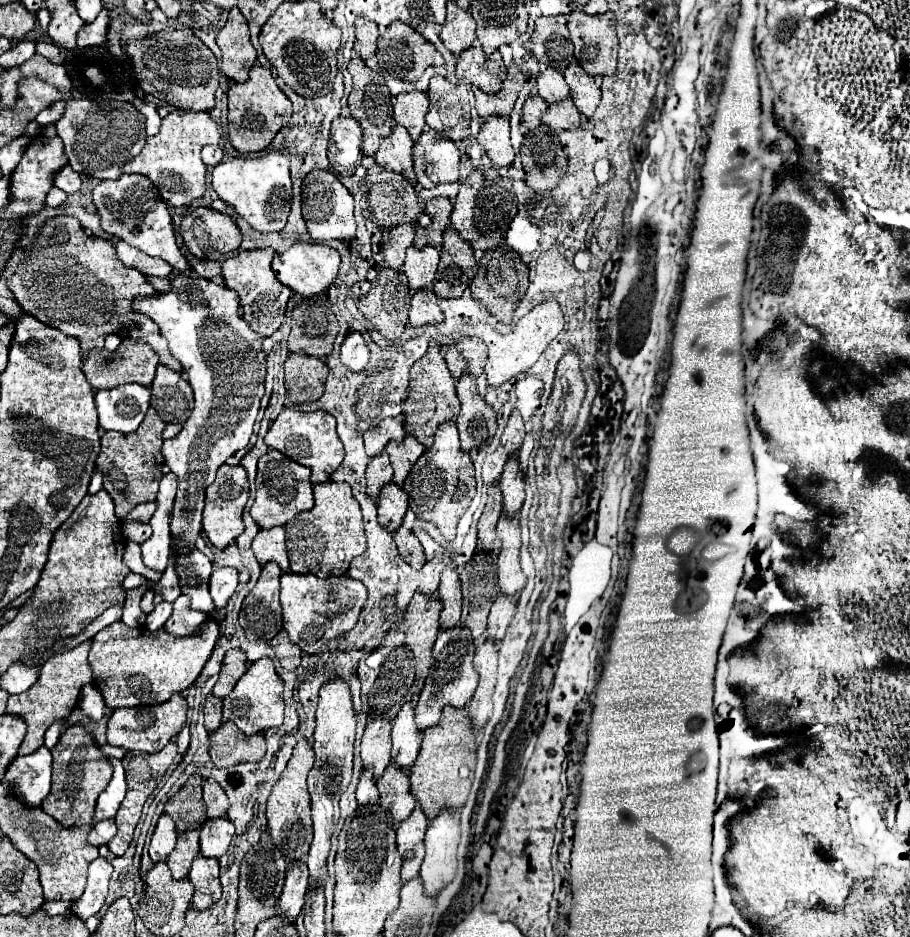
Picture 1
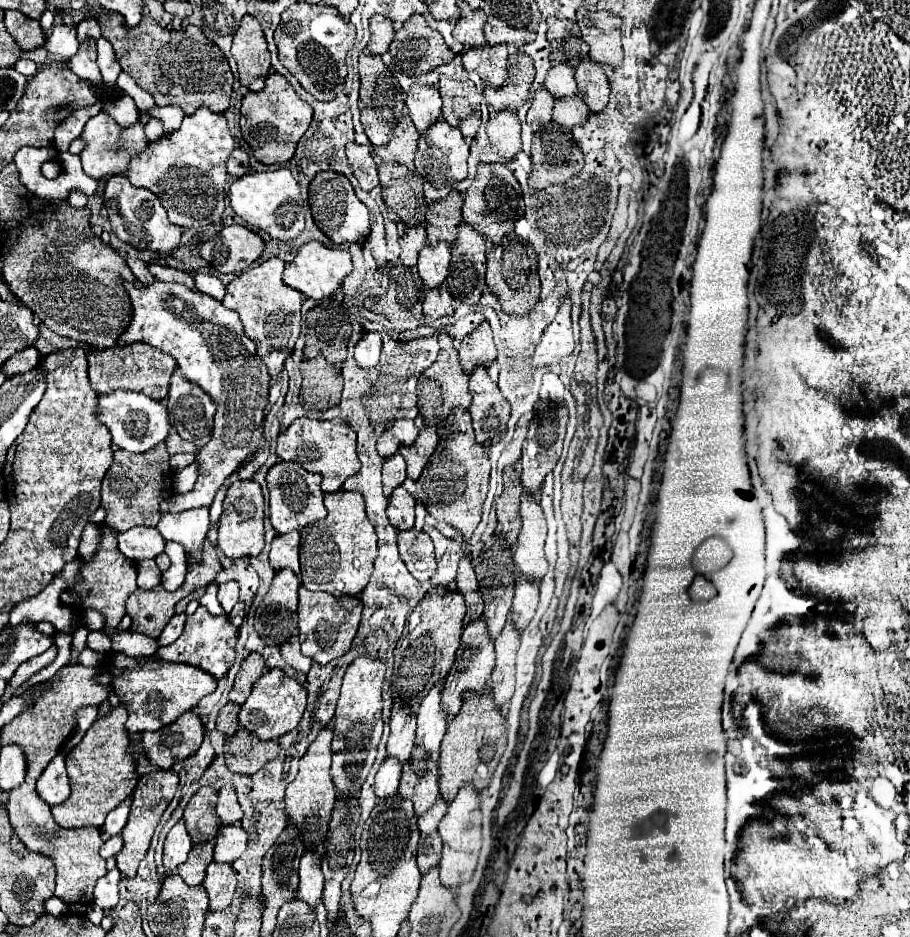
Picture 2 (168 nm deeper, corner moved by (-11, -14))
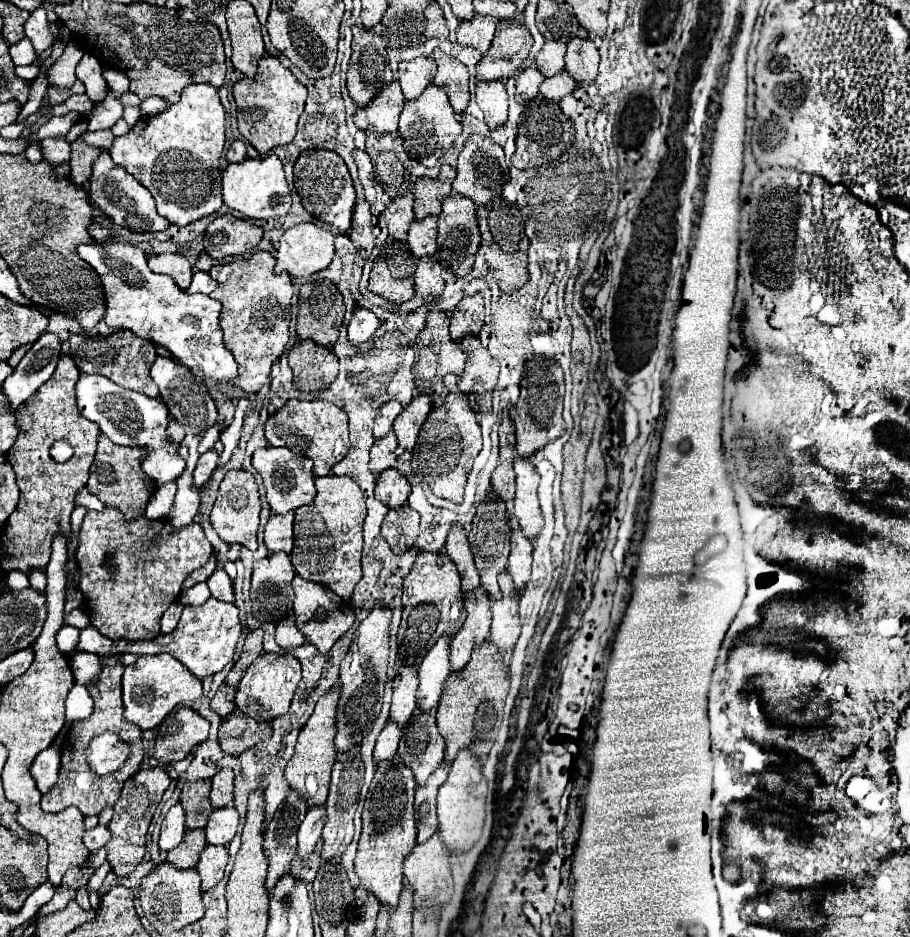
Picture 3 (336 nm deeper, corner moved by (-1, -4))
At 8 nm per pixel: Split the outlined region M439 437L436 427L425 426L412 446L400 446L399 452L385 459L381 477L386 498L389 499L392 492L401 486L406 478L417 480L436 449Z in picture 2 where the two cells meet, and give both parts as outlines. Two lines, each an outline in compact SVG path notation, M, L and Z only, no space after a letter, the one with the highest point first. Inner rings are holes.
M425 426L412 446L400 446L400 454L405 458L407 465L407 478L417 480L436 449L439 437L440 434L436 427Z
M400 451L385 459L381 473L384 496L389 499L392 492L407 478L407 465Z

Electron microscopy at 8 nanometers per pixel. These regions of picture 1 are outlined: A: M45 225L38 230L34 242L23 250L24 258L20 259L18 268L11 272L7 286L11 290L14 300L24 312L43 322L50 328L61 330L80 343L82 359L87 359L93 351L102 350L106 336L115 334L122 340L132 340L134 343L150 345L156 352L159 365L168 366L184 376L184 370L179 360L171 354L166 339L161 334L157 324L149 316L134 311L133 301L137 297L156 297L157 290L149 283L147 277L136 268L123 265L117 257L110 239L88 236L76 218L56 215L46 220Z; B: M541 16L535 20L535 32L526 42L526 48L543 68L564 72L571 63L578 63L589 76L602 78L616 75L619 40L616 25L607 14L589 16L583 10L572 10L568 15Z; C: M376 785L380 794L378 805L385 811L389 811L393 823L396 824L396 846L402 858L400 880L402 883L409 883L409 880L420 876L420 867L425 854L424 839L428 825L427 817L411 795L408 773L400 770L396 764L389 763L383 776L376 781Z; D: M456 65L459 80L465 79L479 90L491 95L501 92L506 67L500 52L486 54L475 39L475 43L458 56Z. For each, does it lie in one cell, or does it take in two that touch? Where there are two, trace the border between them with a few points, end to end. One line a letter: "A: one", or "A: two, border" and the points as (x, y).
A: one
B: two, border (568, 19), (566, 25), (575, 61)
C: two, border (416, 803), (408, 818), (396, 825)
D: one

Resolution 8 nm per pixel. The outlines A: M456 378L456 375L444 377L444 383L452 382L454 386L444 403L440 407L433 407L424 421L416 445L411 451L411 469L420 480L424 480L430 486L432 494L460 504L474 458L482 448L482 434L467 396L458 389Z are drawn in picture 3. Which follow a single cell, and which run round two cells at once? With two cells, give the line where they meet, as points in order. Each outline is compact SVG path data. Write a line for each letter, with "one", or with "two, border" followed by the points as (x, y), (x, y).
A: one

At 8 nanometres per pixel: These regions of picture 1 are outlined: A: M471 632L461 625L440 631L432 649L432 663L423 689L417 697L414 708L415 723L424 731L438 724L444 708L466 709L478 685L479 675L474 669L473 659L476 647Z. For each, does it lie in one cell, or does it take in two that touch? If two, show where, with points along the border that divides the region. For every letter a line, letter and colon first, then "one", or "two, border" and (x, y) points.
A: one

